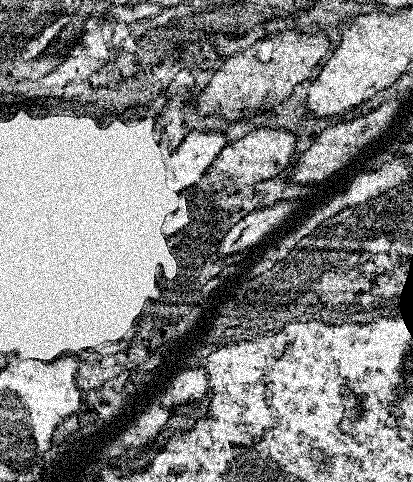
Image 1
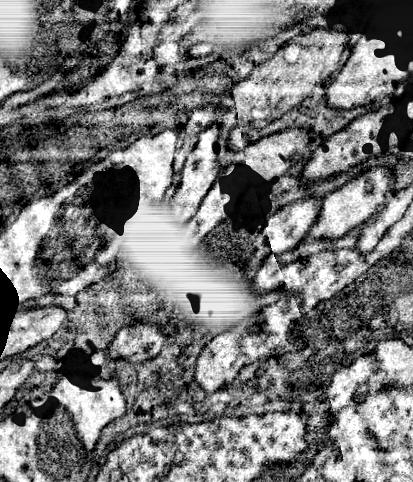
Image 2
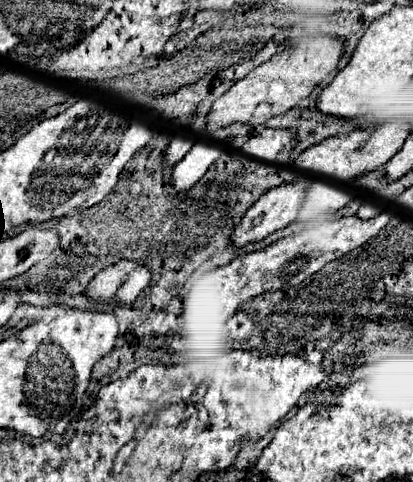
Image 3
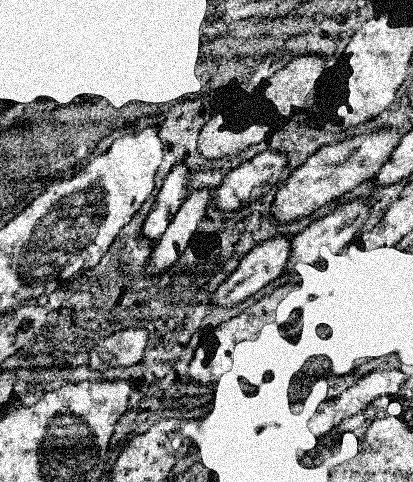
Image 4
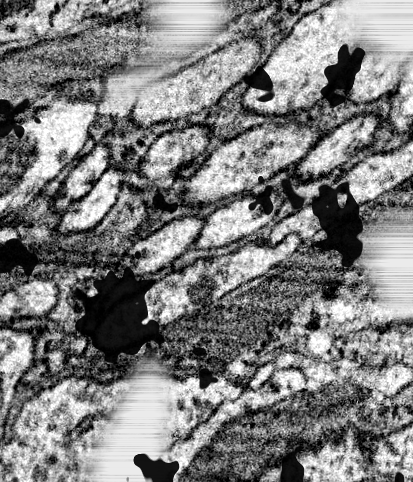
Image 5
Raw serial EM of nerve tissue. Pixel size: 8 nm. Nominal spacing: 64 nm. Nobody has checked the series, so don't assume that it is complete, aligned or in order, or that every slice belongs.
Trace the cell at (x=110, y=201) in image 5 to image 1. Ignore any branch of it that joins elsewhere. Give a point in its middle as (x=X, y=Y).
(x=189, y=163)

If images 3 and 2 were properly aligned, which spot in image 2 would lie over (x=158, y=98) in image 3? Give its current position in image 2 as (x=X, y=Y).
(x=172, y=123)

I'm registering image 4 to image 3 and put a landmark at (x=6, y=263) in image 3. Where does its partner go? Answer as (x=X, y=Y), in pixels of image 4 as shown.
(x=10, y=332)

